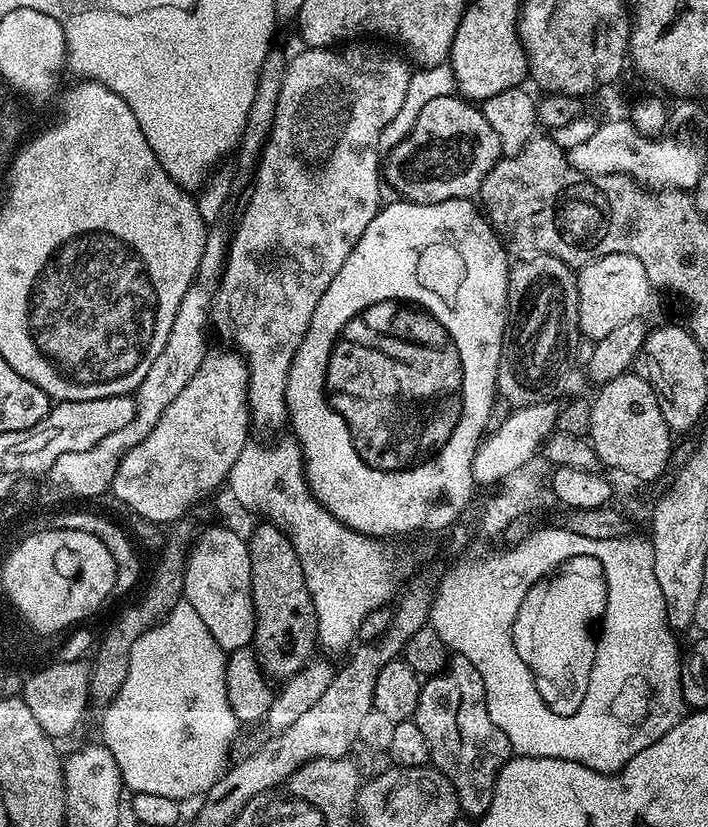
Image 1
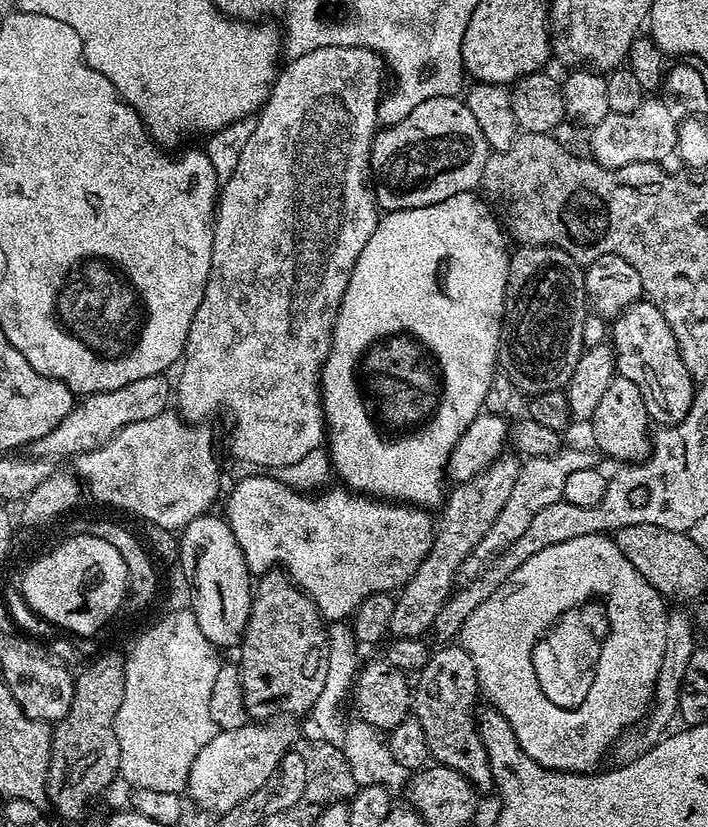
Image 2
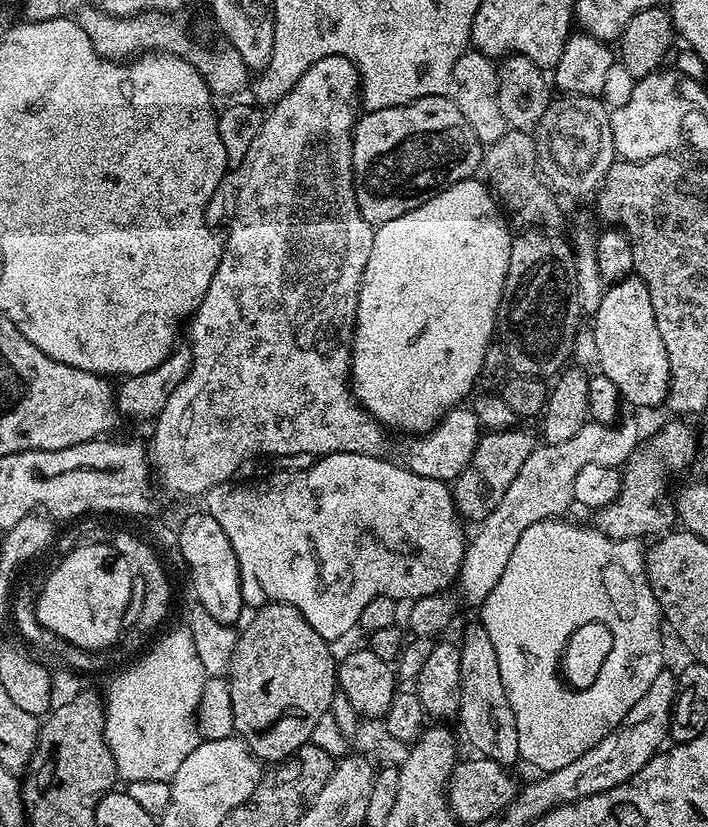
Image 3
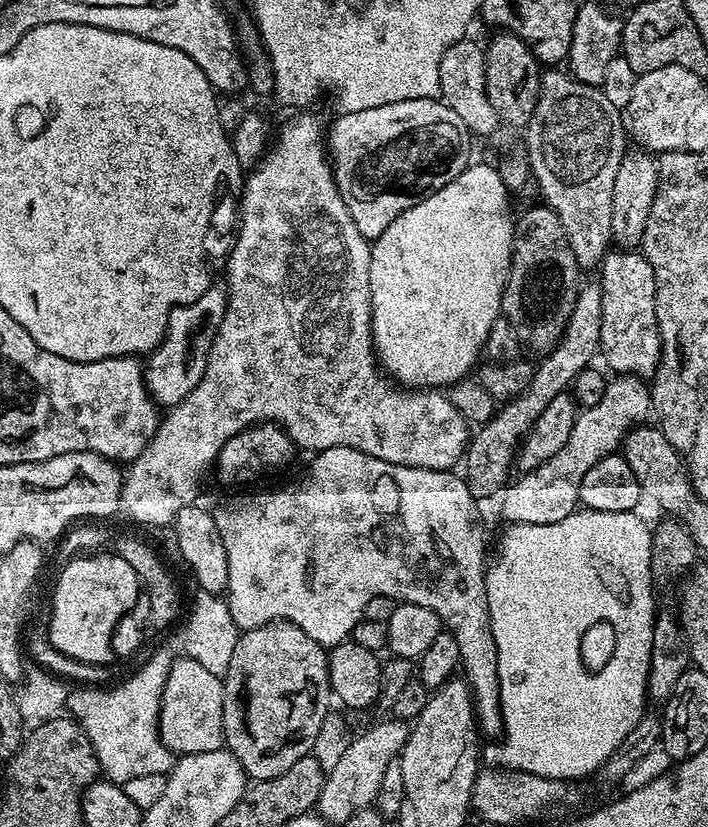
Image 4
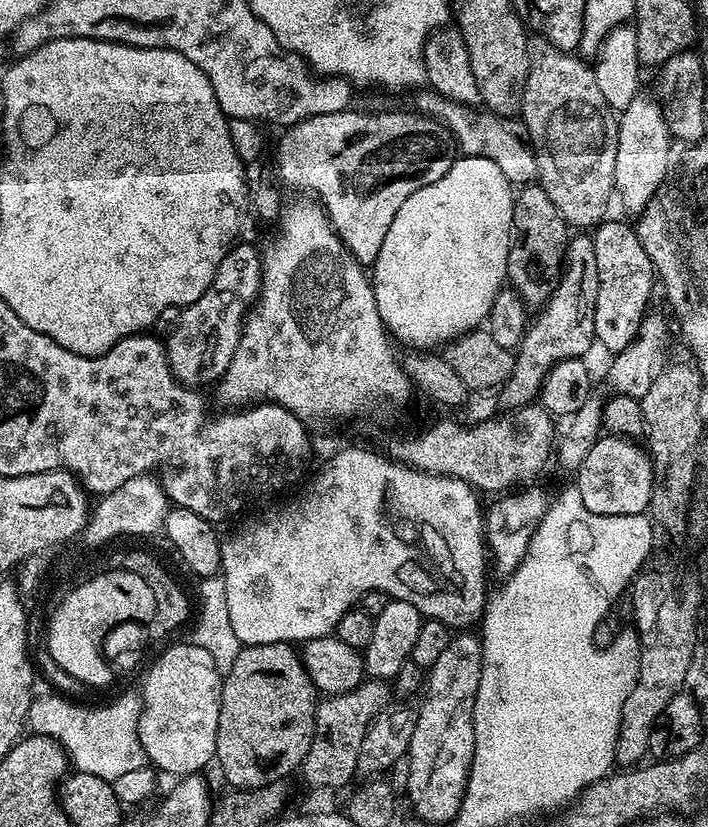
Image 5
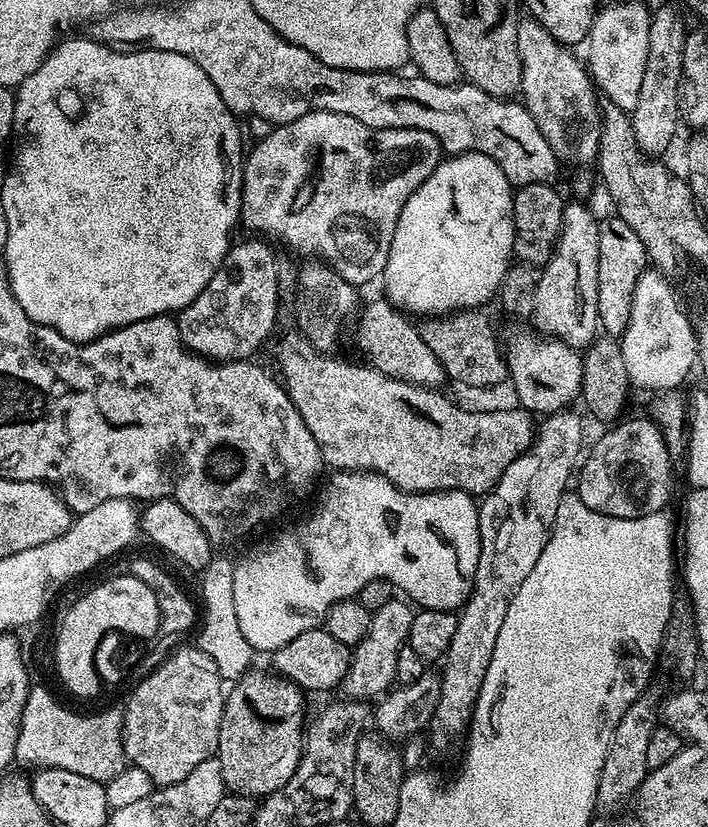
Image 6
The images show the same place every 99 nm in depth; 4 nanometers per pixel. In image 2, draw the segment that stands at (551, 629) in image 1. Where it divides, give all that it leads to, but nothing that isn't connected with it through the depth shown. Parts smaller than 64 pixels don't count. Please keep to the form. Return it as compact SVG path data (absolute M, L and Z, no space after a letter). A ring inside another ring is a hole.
M589 602L579 606L573 606L569 612L560 615L560 619L541 635L532 651L532 661L534 662L534 674L538 674L538 686L550 702L559 708L577 708L590 694L590 686L594 686L594 674L598 666L600 651L604 645L604 639L608 634L608 614L600 602Z

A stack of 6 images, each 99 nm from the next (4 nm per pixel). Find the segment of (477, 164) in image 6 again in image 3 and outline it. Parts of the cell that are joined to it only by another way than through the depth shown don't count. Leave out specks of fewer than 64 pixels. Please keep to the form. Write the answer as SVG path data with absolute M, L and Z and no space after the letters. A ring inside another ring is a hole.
M473 178L444 188L441 192L433 194L422 206L402 214L402 218L394 218L375 229L376 237L374 238L374 246L370 250L370 262L366 262L366 270L362 274L360 293L358 294L356 333L352 336L350 353L350 387L356 398L356 403L361 408L366 409L378 423L383 424L385 429L392 430L392 427L398 425L420 426L424 422L423 417L429 413L443 414L448 409L467 401L473 395L480 378L482 362L486 358L486 350L489 344L493 343L494 333L498 328L500 299L504 293L504 283L510 266L510 254L514 239L513 233L508 233L507 227L509 228L509 225L506 223L505 217L498 207L498 201L487 183L483 179Z

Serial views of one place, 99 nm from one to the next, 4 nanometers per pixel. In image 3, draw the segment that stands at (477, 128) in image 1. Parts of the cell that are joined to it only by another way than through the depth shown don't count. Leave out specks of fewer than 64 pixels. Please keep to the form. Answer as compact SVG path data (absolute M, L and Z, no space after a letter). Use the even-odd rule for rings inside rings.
M427 96L426 98L418 98L409 104L404 104L401 108L364 112L357 119L356 127L352 129L352 183L354 184L354 194L362 218L366 218L366 222L373 226L385 224L394 218L402 218L402 214L422 206L433 194L441 192L444 188L454 186L463 180L473 179L477 175L481 164L482 145L480 139L476 137L474 130L470 130L470 122L466 122L466 118L462 118L462 110L458 110L456 101L448 96Z

